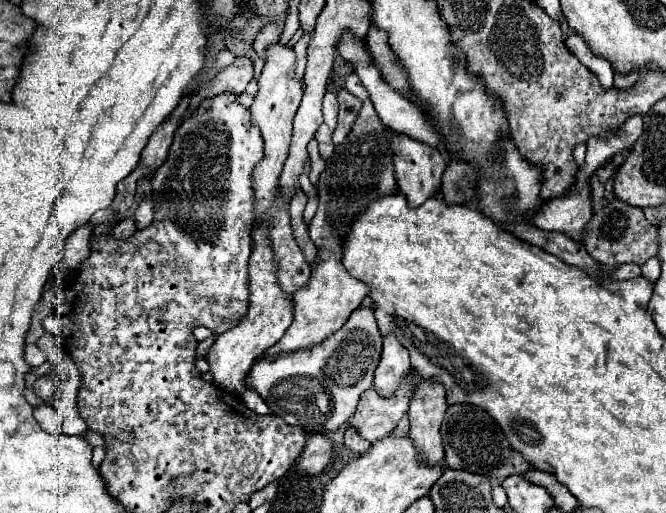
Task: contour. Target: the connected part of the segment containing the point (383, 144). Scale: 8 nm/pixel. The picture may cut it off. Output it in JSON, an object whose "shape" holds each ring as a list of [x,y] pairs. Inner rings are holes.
{"shape":[[[366,98],[358,112],[358,122],[350,130],[350,138],[346,144],[334,146],[334,156],[326,162],[324,172],[318,178],[318,210],[308,226],[310,238],[318,248],[316,260],[312,264],[310,280],[302,290],[294,294],[294,322],[282,336],[278,344],[274,344],[264,356],[276,356],[282,352],[306,350],[320,344],[324,338],[334,334],[348,320],[352,310],[360,308],[362,300],[368,296],[370,288],[362,280],[352,278],[342,266],[342,246],[354,224],[354,220],[366,210],[366,204],[374,202],[378,196],[398,192],[394,180],[394,148],[390,144],[390,126],[384,126],[374,106]],[[386,134],[386,136],[384,136]]]}

